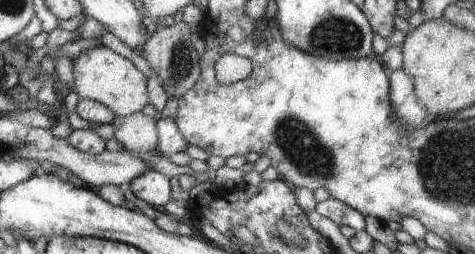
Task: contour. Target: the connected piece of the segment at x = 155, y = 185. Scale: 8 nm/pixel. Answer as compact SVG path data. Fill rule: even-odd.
M146 169L144 175L132 179L126 187L137 199L145 201L153 208L162 209L173 199L170 178L153 169Z

